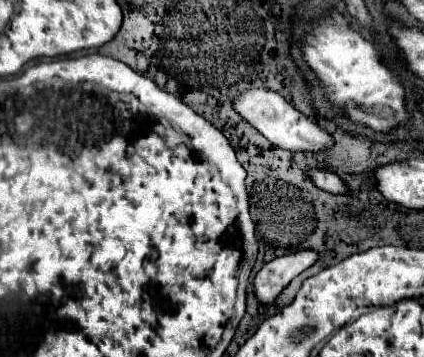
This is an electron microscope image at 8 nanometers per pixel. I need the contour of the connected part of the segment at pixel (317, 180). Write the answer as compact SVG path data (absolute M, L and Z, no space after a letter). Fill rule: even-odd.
M306 169L306 175L312 179L312 183L324 191L330 193L344 193L344 183L340 181L340 177L332 171L324 171L324 169Z

